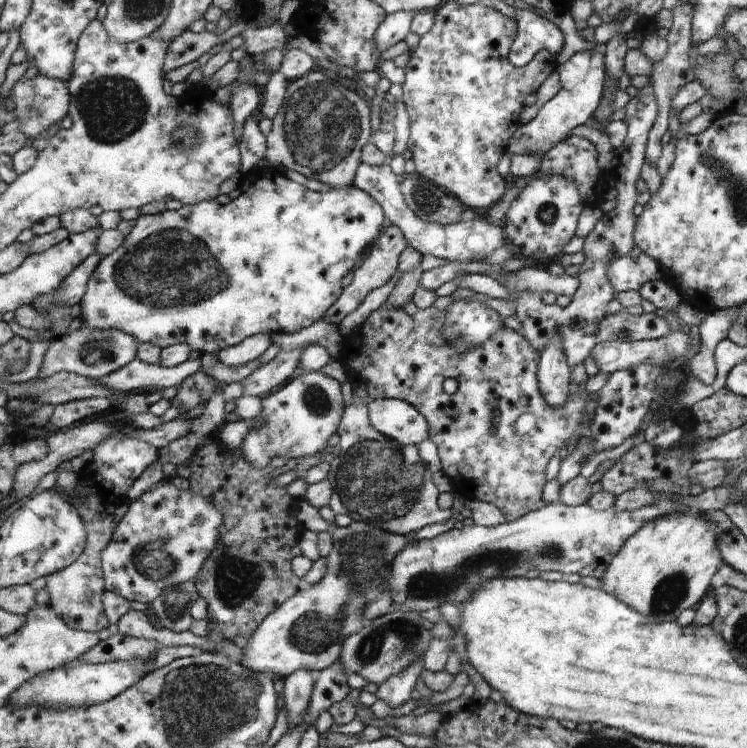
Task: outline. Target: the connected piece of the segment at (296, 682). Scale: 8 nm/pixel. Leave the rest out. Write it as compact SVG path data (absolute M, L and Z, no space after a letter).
M298 670L296 674L290 674L284 678L284 709L288 714L288 730L292 732L302 724L306 718L306 710L310 706L310 696L312 696L315 674L310 670Z

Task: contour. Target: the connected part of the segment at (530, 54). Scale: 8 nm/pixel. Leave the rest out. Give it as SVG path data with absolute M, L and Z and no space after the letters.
M514 8L517 22L517 38L512 44L509 61L516 67L528 65L543 48L559 54L564 48L564 35L552 21L523 8Z

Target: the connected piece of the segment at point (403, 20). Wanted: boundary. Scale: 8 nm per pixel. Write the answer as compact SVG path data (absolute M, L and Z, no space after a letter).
M398 11L390 13L384 20L384 24L377 30L376 41L377 51L382 52L404 40L411 31L412 13Z

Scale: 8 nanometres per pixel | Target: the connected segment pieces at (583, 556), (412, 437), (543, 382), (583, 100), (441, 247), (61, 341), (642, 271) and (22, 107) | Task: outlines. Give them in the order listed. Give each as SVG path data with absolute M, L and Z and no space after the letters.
M550 503L545 509L526 513L516 521L505 522L495 527L473 525L462 529L450 529L431 539L421 539L406 545L393 562L384 588L394 592L392 606L396 610L420 613L431 608L440 608L446 602L459 606L462 602L470 600L478 586L484 585L492 578L527 577L530 570L580 574L581 577L601 580L608 572L613 558L624 548L625 542L642 526L648 525L658 516L660 514L656 506L644 506L634 511L619 511L615 507L597 511L587 504L566 506L564 503Z
M374 399L369 403L372 425L396 442L418 445L428 439L428 425L424 417L402 399Z
M554 338L553 344L542 350L537 372L540 389L551 407L558 408L568 400L571 370L562 350L562 338Z
M595 46L592 50L576 52L564 64L558 67L558 76L562 88L560 92L540 107L536 117L527 124L522 124L510 142L510 152L516 154L532 154L537 161L543 154L564 141L577 126L584 125L588 118L592 118L601 104L603 97L603 81L605 80L604 47Z
M361 163L357 169L356 180L353 184L360 190L373 195L382 207L385 207L386 218L388 222L394 224L400 229L402 236L406 239L407 246L411 246L420 254L432 254L436 258L444 260L454 260L454 262L467 263L482 260L490 256L494 250L501 246L509 246L509 241L505 236L502 226L488 224L483 216L470 221L458 221L442 225L436 222L426 222L418 218L409 206L406 206L400 188L401 182L398 182L398 176L394 174L390 165L370 166Z
M81 327L64 337L55 336L45 354L43 366L37 379L50 378L52 375L67 371L97 381L103 376L116 372L136 357L138 344L139 342L136 342L133 336L127 332L122 332L122 330L116 330L116 328L114 330L96 330Z
M640 253L636 258L616 255L608 266L608 280L616 294L630 288L637 289L642 284L656 279L662 279L661 265L644 253Z
M41 73L32 79L22 77L10 91L9 97L15 104L12 112L14 121L20 122L24 134L30 139L40 138L42 132L49 132L53 125L60 124L68 115L70 93L67 83Z

